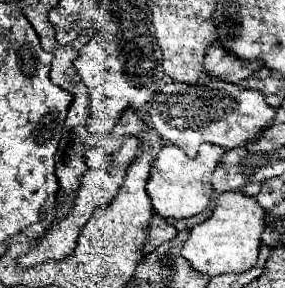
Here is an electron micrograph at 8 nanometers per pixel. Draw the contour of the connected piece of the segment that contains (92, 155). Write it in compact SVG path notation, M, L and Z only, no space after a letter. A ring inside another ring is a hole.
M95 146L95 148L85 152L85 160L87 160L89 170L105 170L100 166L109 166L111 154L108 153L108 148L105 148L105 146Z

